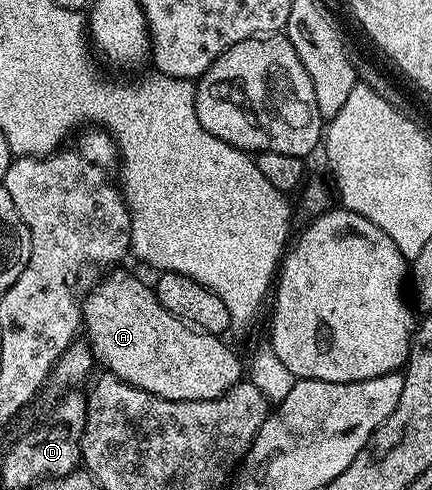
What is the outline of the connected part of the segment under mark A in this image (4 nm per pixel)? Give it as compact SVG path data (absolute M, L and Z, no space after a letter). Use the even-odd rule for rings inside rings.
M110 271L105 274L106 277L87 294L88 299L82 304L82 319L84 322L84 333L87 338L90 338L90 346L94 352L95 362L99 366L102 365L107 374L112 377L118 377L124 383L128 383L132 387L137 389L143 389L148 391L152 395L157 397L163 397L164 399L172 399L173 401L203 401L204 399L216 399L217 397L223 397L228 390L234 388L239 384L244 377L244 365L238 362L238 357L229 349L228 346L222 342L223 338L216 333L205 333L203 329L195 329L193 325L187 325L186 322L181 321L176 315L172 315L158 302L158 294L153 288L150 289L141 281L138 277L133 277L130 273L114 273L118 271Z

